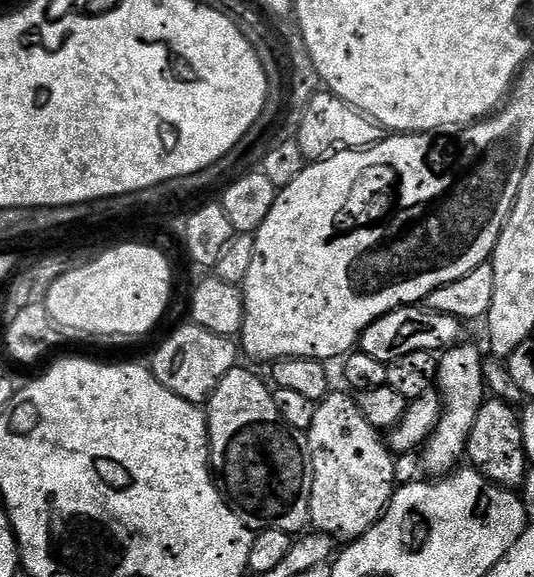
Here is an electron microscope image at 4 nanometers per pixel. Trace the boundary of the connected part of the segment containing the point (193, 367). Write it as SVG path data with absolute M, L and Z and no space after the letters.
M194 325L186 326L177 328L156 349L155 360L149 363L149 370L155 374L161 385L165 385L165 389L177 393L177 397L196 405L203 405L211 398L212 393L217 389L217 385L221 385L221 377L225 377L225 373L232 371L240 362L241 351L236 340L232 337L221 337L217 333L209 333L209 329L201 329Z

